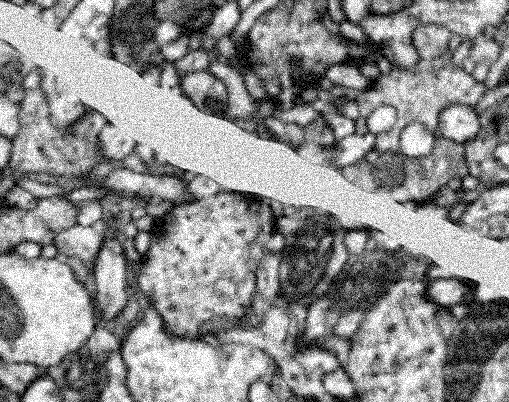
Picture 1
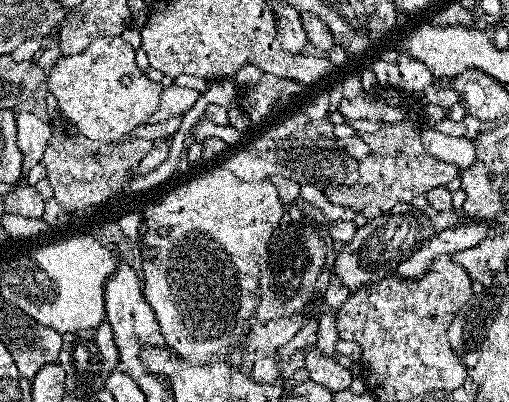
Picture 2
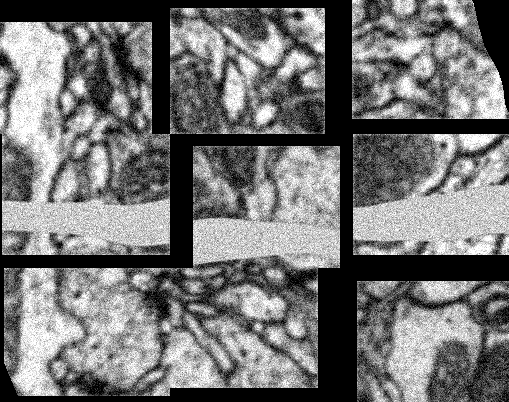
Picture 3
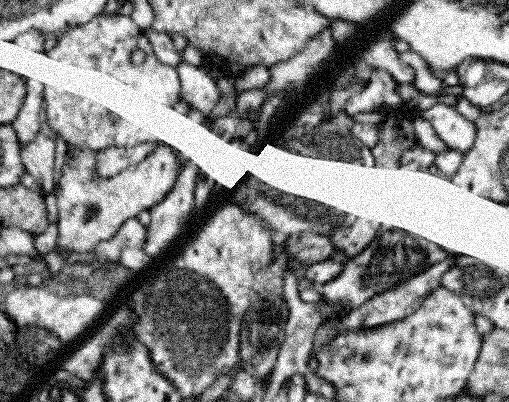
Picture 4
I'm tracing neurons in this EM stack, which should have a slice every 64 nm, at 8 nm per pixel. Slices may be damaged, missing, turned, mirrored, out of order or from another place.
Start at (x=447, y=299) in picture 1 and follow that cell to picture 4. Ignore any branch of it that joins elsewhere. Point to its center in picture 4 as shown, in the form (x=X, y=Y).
(x=486, y=284)

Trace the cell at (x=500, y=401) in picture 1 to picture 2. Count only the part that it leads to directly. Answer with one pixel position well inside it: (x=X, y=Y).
(x=503, y=337)

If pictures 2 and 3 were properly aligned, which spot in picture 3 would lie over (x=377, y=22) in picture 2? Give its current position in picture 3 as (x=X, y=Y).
(x=24, y=143)

